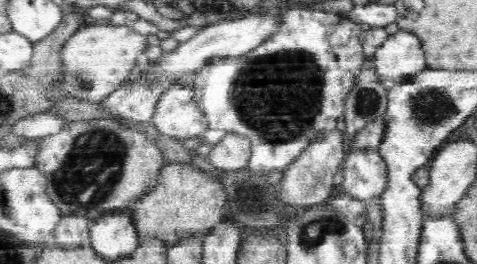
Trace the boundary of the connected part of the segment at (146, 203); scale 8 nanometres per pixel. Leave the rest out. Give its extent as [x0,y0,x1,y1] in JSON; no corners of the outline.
[132,163,227,245]

